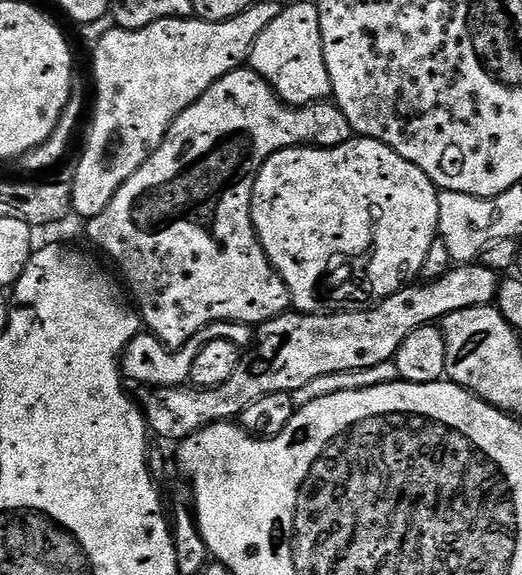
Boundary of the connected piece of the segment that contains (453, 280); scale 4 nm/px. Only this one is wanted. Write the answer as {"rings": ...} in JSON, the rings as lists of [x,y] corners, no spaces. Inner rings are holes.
{"rings":[[[471,262],[451,267],[438,280],[402,288],[387,300],[365,308],[325,314],[288,311],[257,325],[256,343],[243,351],[242,360],[228,377],[228,382],[211,388],[179,386],[149,389],[145,393],[146,401],[140,404],[146,427],[162,440],[181,442],[213,424],[237,421],[244,410],[256,402],[256,398],[295,392],[300,390],[300,386],[312,382],[312,378],[324,378],[324,374],[380,366],[380,362],[393,360],[396,350],[400,350],[400,342],[404,342],[412,330],[441,322],[453,312],[493,305],[499,283],[499,273],[486,269],[479,262]]]}

